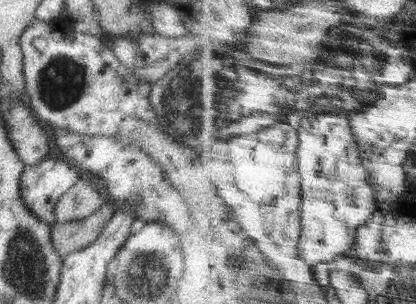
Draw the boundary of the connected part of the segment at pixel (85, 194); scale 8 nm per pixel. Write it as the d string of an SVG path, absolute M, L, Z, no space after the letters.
M83 174L80 181L69 188L57 201L54 221L82 220L106 202L107 197L103 197L97 183Z

